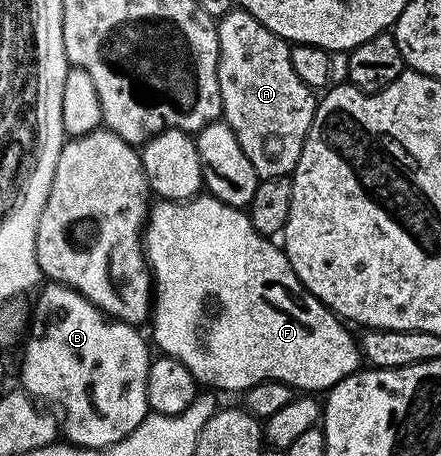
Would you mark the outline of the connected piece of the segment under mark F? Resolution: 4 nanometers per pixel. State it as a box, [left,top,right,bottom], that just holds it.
[144,193,364,393]

